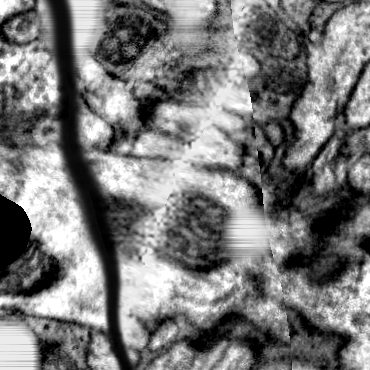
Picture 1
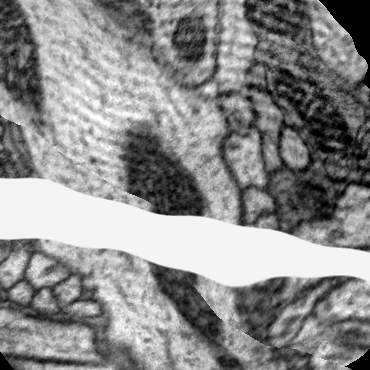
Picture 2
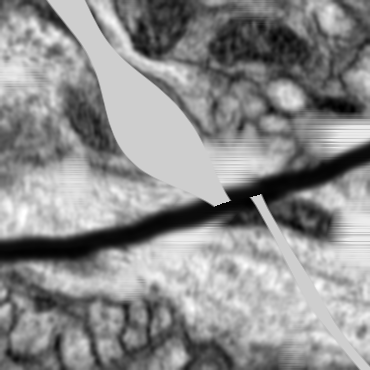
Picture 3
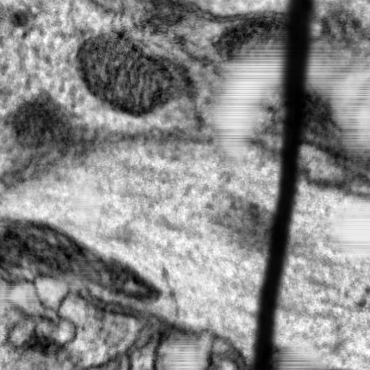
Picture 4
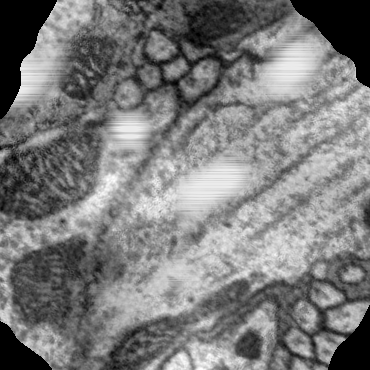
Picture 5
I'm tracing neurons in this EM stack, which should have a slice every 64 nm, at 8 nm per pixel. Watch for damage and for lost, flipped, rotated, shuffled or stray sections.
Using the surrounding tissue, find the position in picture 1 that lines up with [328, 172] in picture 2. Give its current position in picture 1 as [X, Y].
[282, 52]

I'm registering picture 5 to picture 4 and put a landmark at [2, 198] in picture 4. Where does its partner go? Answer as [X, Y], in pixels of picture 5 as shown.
[81, 350]

